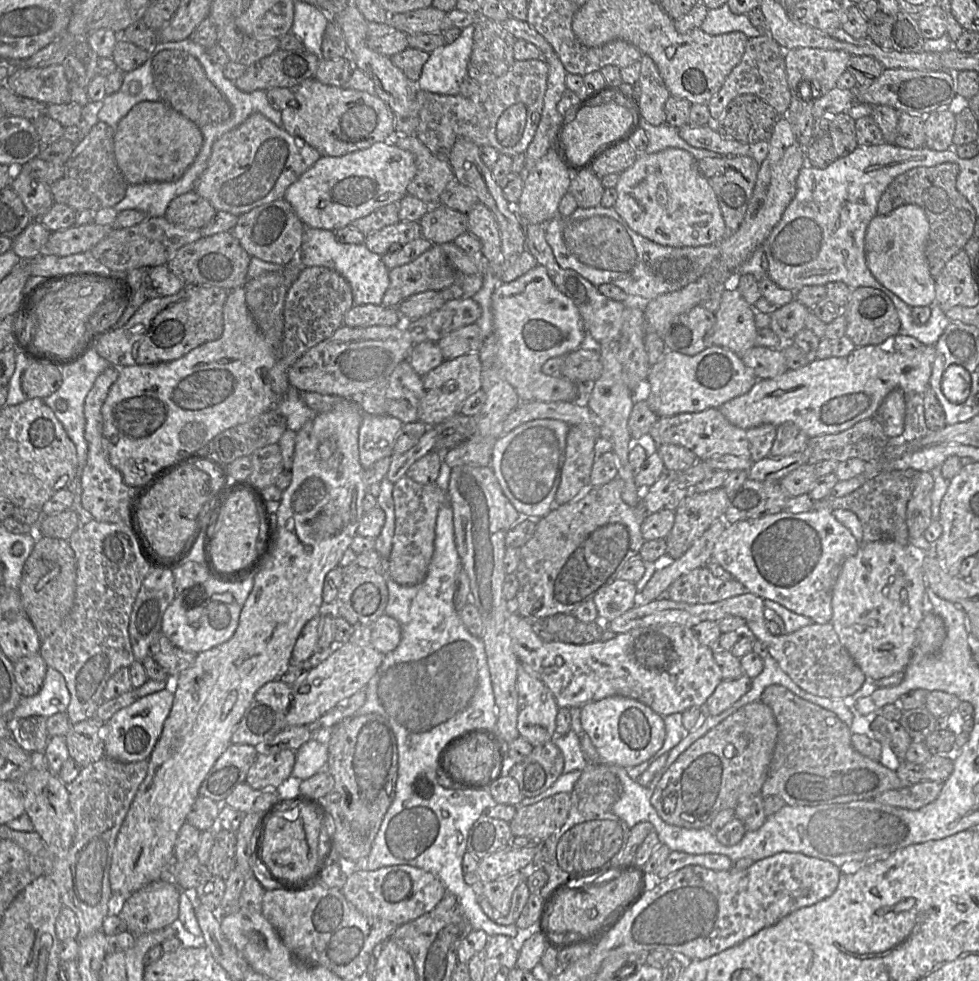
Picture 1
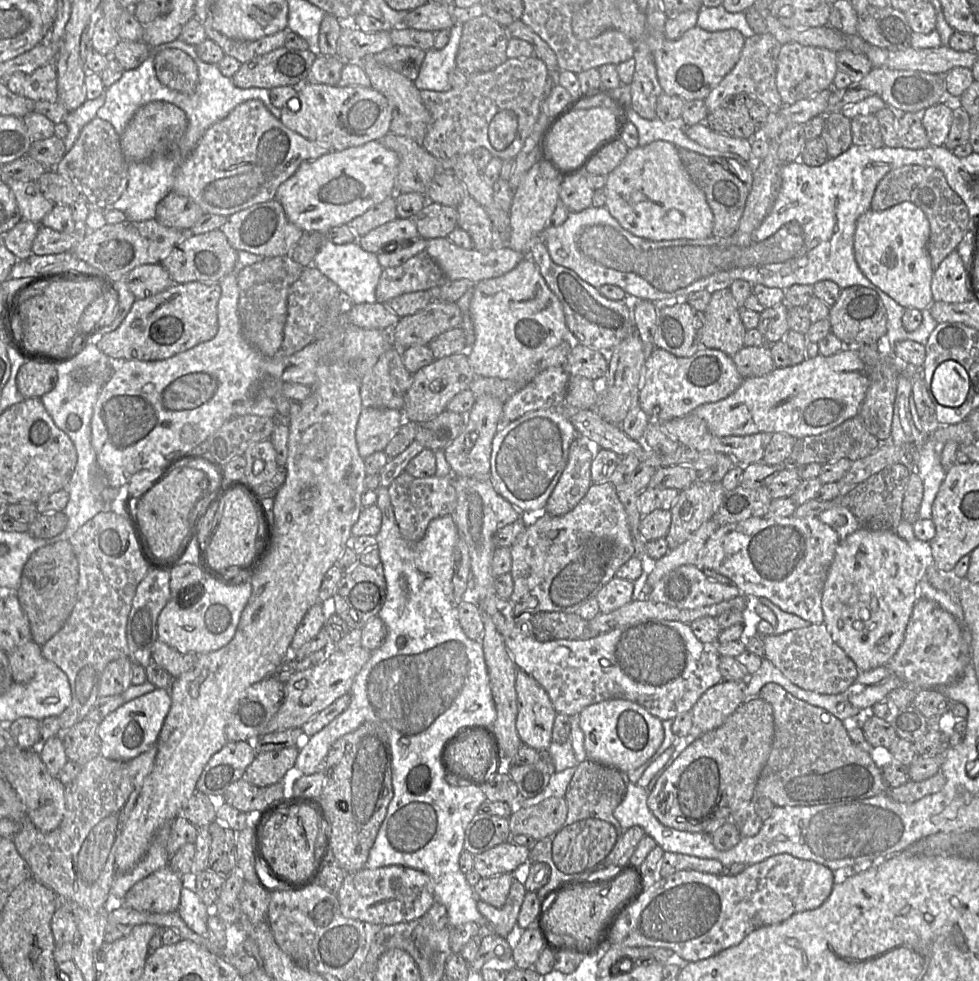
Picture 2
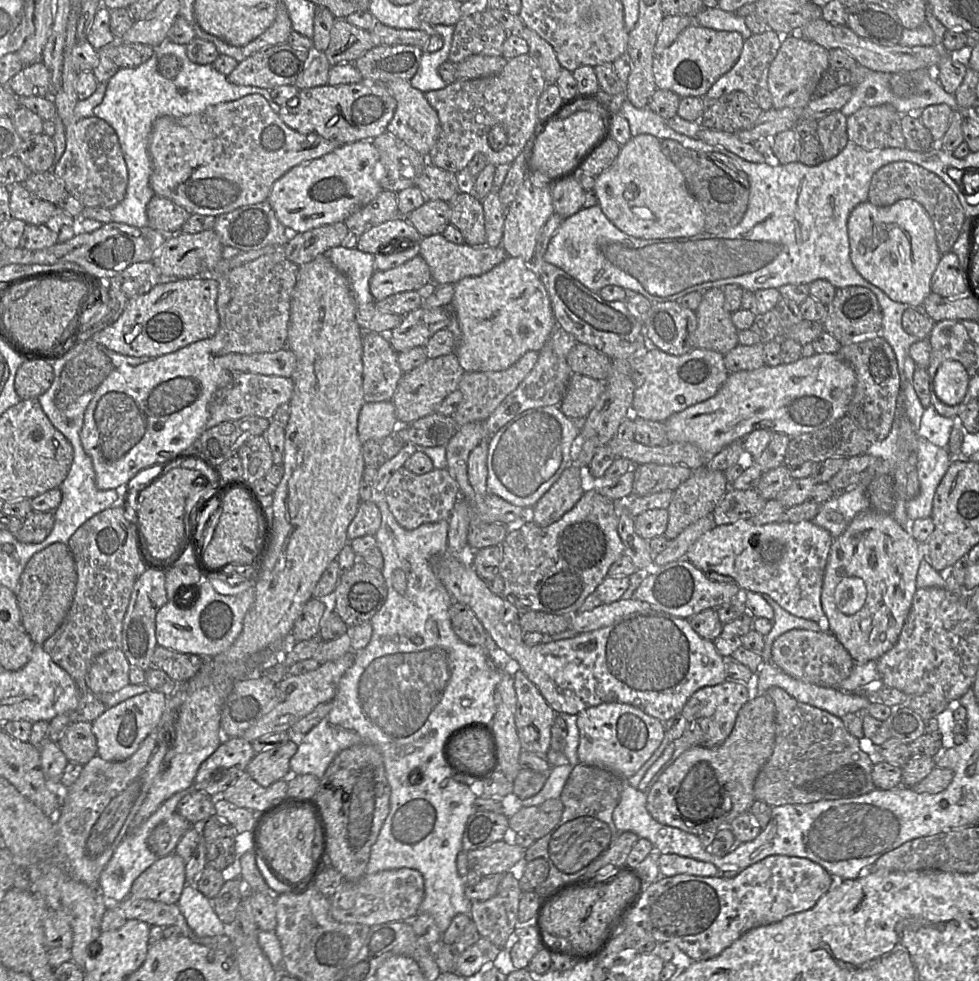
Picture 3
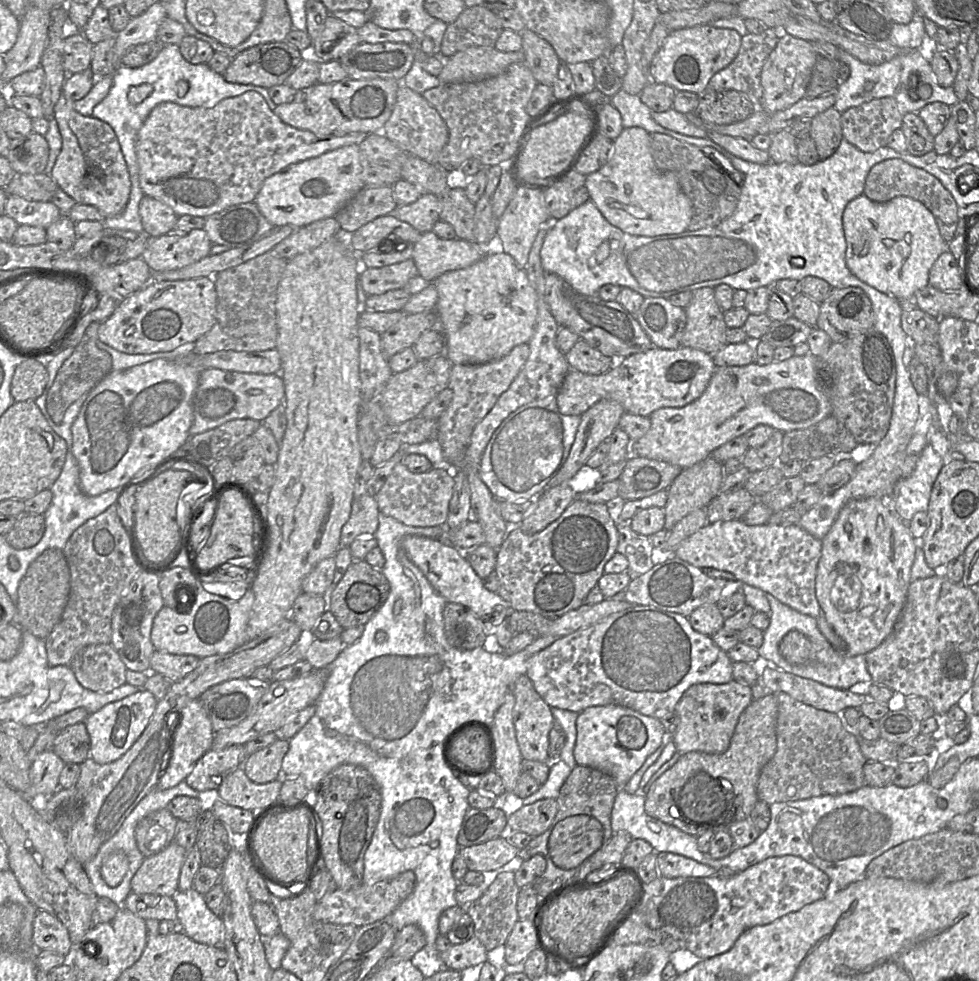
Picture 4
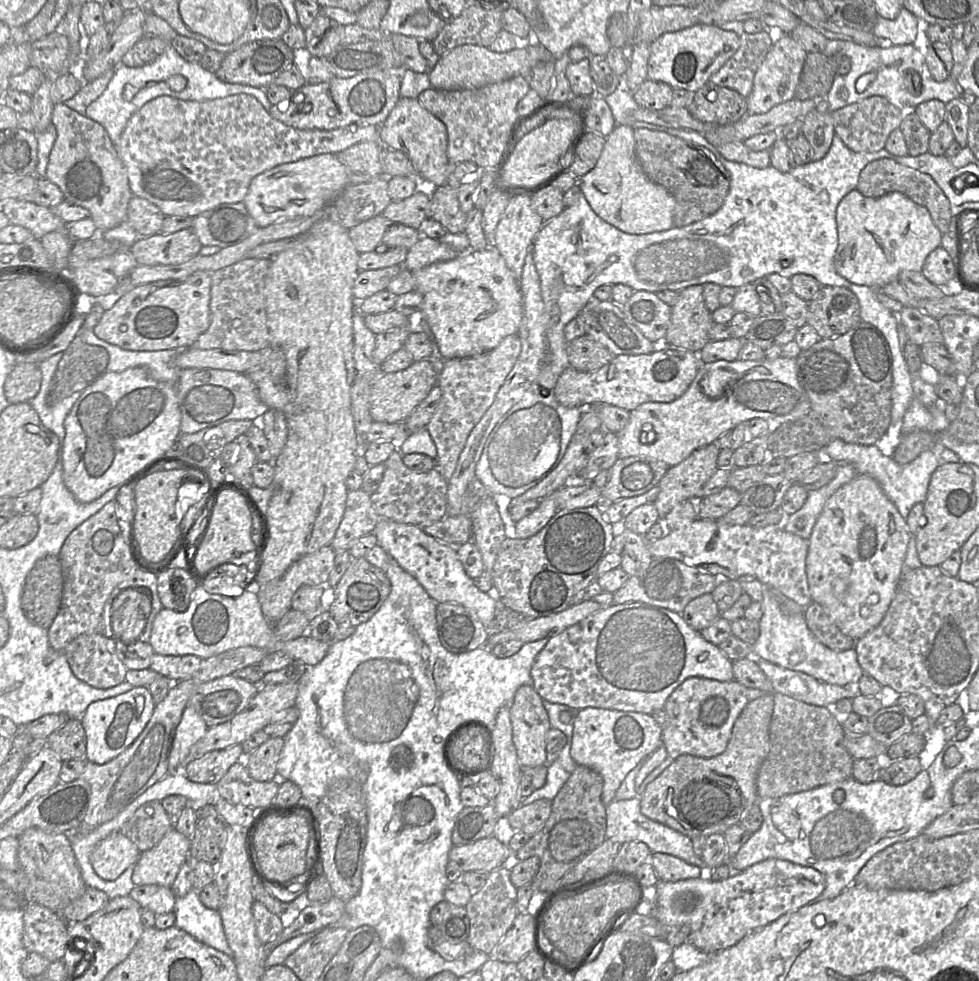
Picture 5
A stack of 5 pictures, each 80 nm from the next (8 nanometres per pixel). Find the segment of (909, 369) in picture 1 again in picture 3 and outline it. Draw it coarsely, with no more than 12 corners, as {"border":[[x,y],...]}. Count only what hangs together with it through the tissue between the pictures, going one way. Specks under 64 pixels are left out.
{"border":[[837,353],[730,372],[663,422],[709,459],[754,430],[790,438],[847,415]]}

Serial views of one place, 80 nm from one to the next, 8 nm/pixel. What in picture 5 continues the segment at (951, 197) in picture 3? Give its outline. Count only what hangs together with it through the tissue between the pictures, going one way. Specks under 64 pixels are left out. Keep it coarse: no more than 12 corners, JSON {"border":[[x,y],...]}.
{"border":[[880,158],[860,172],[857,189],[877,198],[901,192],[924,206],[940,232],[951,204],[928,174]]}

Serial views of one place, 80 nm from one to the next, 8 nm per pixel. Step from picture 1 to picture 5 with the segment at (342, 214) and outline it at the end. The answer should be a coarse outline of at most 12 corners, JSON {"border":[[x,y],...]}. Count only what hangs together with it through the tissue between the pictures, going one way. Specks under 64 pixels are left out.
{"border":[[337,155],[280,164],[243,200],[258,227],[309,216],[349,185]]}

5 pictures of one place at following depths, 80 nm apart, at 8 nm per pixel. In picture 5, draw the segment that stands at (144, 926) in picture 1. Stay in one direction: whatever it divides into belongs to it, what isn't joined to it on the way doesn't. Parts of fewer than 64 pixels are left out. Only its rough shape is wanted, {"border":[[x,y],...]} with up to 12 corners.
{"border":[[174,827],[134,865],[135,886],[171,888],[190,840]]}

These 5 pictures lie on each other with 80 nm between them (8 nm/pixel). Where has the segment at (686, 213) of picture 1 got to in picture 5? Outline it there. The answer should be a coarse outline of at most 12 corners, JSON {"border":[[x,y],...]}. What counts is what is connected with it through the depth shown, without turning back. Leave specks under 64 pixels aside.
{"border":[[616,125],[579,186],[628,234],[674,227],[674,197]]}

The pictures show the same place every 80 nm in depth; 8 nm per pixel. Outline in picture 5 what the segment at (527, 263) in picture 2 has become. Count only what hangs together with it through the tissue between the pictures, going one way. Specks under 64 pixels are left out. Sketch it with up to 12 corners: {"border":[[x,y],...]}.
{"border":[[494,246],[411,272],[443,360],[517,334],[519,281]]}

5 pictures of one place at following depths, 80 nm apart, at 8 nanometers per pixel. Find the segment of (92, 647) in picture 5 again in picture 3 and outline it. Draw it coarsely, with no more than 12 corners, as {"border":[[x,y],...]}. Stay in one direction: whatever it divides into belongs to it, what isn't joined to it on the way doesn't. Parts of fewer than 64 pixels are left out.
{"border":[[121,649],[99,654],[86,675],[94,695],[130,684]]}

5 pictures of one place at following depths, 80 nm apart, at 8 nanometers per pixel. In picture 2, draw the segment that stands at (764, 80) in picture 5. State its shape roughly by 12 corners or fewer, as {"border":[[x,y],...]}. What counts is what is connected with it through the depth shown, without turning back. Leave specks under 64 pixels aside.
{"border":[[781,44],[776,85],[783,104],[831,89],[836,52]]}

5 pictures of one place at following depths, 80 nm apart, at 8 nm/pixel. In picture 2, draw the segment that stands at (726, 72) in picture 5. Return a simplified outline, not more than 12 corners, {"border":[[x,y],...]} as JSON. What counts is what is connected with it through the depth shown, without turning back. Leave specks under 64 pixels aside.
{"border":[[746,38],[735,66],[704,99],[708,111],[736,93],[770,112],[784,106],[776,85],[781,43]]}

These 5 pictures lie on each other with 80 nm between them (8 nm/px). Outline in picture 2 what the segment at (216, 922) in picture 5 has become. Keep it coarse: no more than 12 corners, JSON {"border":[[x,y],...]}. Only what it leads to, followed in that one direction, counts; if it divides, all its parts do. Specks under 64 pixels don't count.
{"border":[[192,886],[182,888],[177,912],[193,932],[209,936],[210,908]]}

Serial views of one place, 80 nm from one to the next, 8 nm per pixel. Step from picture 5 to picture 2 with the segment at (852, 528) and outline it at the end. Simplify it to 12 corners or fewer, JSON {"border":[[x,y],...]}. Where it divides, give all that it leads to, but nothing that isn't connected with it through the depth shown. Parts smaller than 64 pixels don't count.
{"border":[[891,530],[836,548],[824,625],[859,671],[901,646],[923,563]]}

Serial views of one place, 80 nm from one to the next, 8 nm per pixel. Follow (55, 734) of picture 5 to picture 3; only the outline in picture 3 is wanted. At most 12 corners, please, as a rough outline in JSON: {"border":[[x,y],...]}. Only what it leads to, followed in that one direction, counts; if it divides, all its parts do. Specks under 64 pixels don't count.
{"border":[[71,723],[57,741],[68,761],[97,755],[92,723]]}

